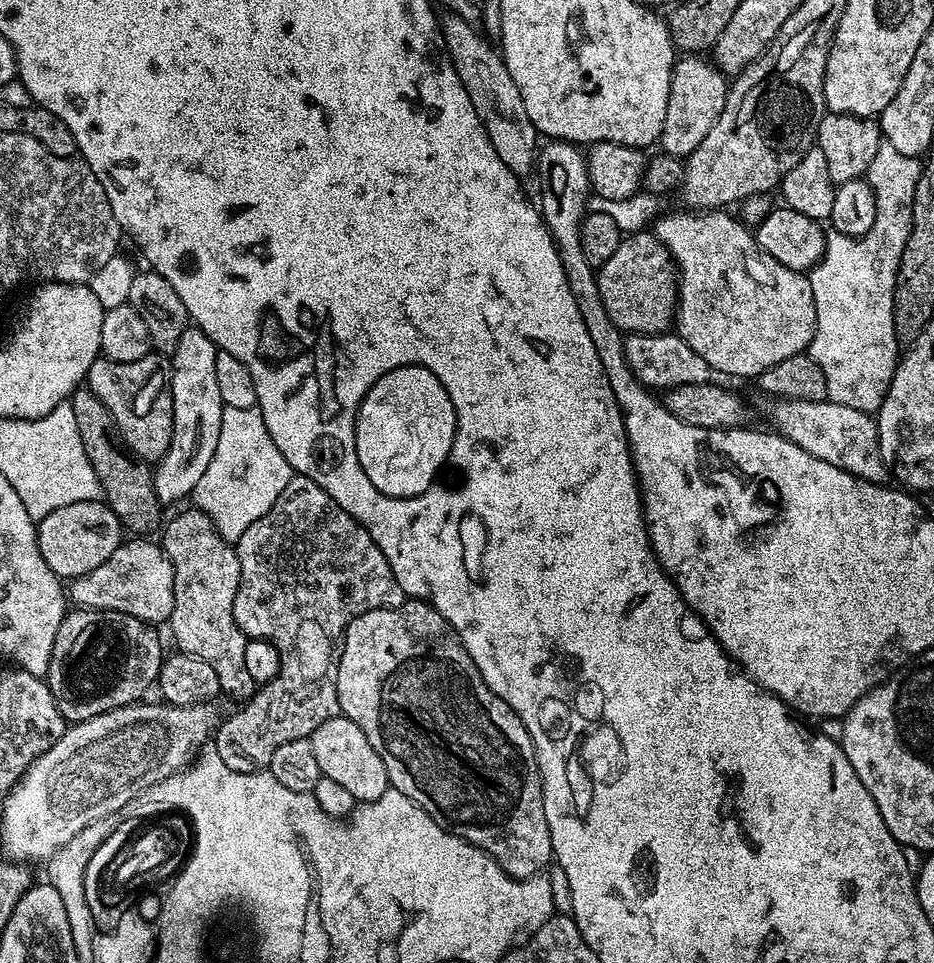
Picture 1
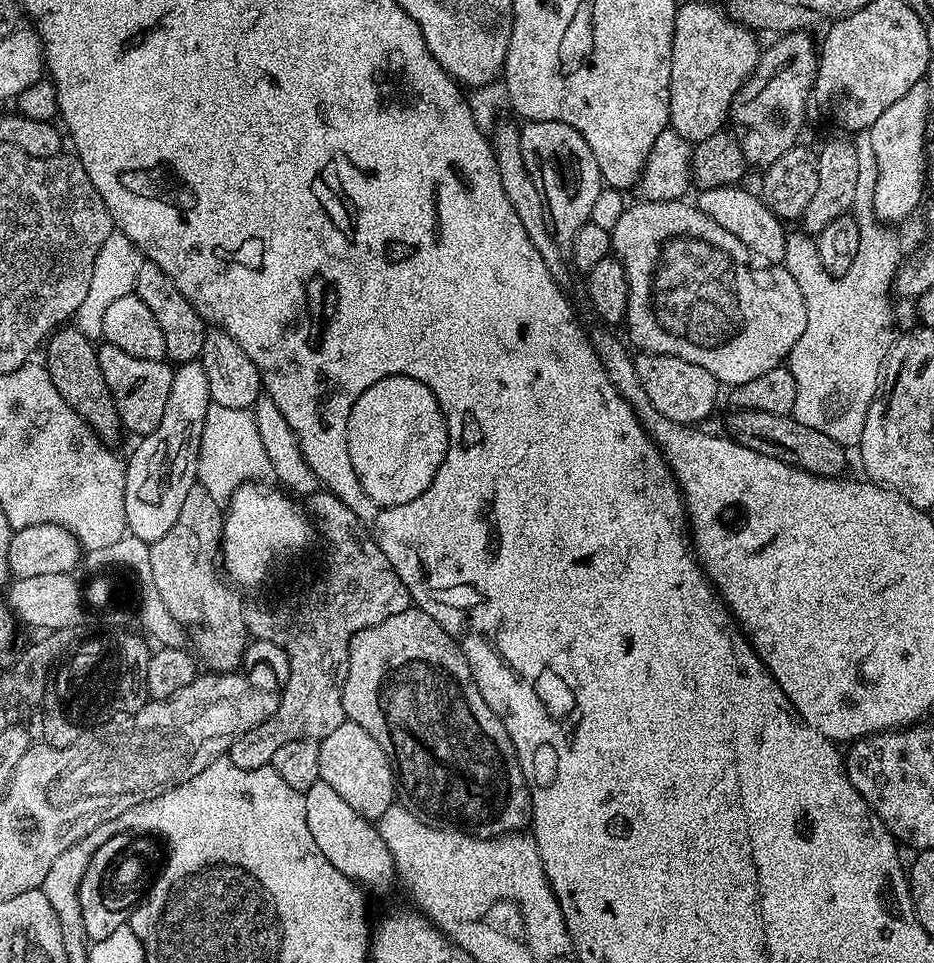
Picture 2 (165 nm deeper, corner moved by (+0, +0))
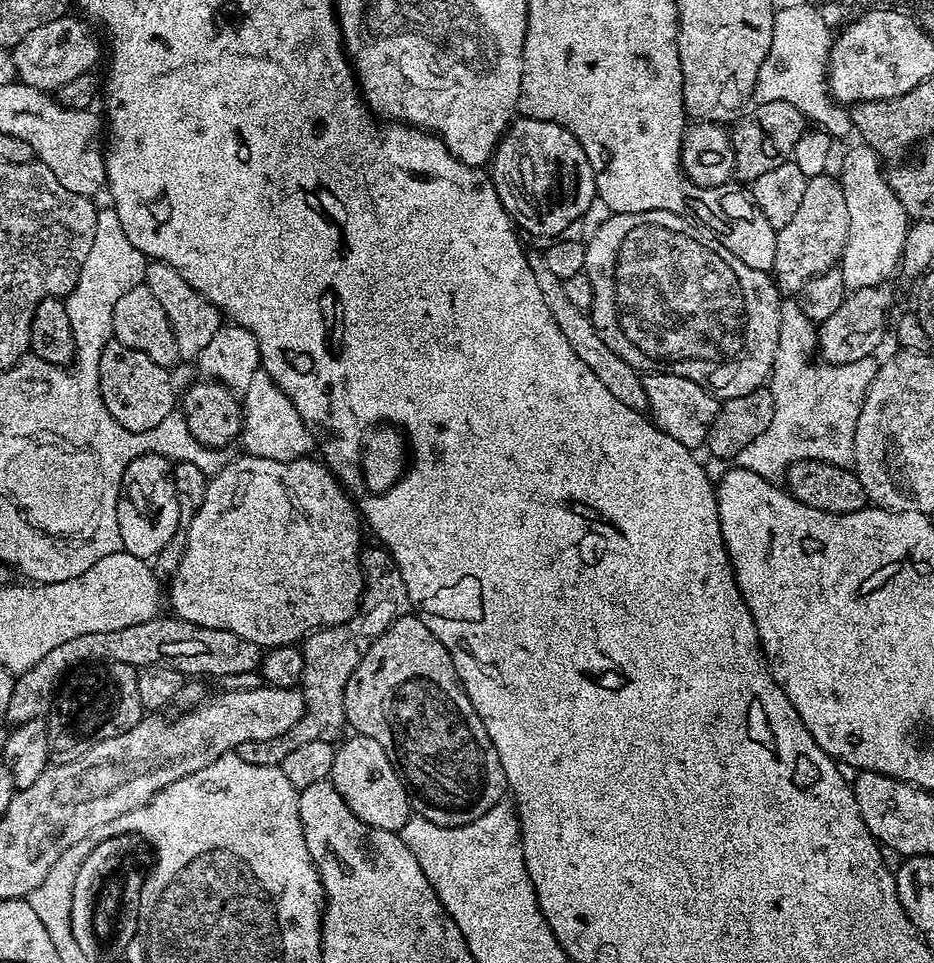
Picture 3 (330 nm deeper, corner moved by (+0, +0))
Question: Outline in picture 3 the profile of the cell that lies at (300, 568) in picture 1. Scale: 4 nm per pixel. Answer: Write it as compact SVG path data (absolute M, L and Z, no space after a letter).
M365 547L360 553L360 568L364 571L364 594L360 597L360 607L354 615L345 624L333 628L317 628L302 641L302 718L294 722L294 726L290 726L286 734L278 734L278 738L266 738L262 742L242 742L242 746L236 748L235 759L246 762L248 766L279 766L282 758L286 758L286 754L292 753L297 746L315 740L336 742L345 735L348 719L344 713L344 691L346 682L350 682L350 674L354 674L358 662L364 656L364 651L372 645L372 641L387 632L398 618L409 615L410 612L406 582L402 582L402 574L394 558L384 547L375 547Z

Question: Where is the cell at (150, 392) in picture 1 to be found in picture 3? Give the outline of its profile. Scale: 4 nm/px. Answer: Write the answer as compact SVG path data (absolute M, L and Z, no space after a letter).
M113 338L102 350L100 359L102 402L106 402L106 410L110 410L118 426L132 431L151 430L177 407L178 392L172 389L172 375L158 362L150 362L142 350L130 350L130 346Z

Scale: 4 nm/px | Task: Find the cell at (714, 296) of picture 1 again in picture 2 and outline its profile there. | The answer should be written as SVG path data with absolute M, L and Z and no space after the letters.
M667 200L666 202L635 202L616 220L616 225L611 225L612 252L621 266L624 267L625 280L628 283L628 305L625 308L623 323L628 326L627 339L633 349L640 352L657 352L670 354L674 358L682 358L694 366L702 366L702 370L710 370L714 378L721 385L735 386L742 382L750 382L766 374L766 370L781 367L787 361L789 354L794 350L798 338L802 338L802 330L806 330L806 302L802 298L802 290L798 290L798 282L788 273L783 266L765 266L763 263L751 264L747 260L746 249L730 230L722 230L714 218L707 216L699 207L691 208L684 200Z

